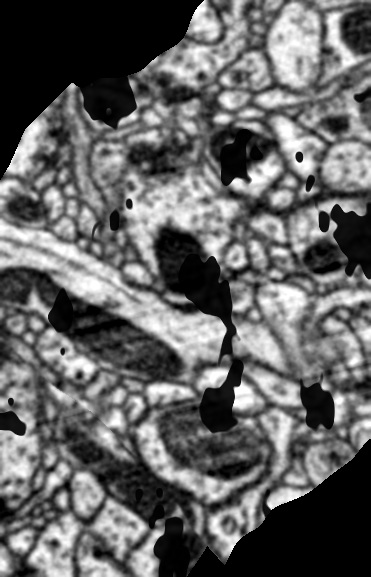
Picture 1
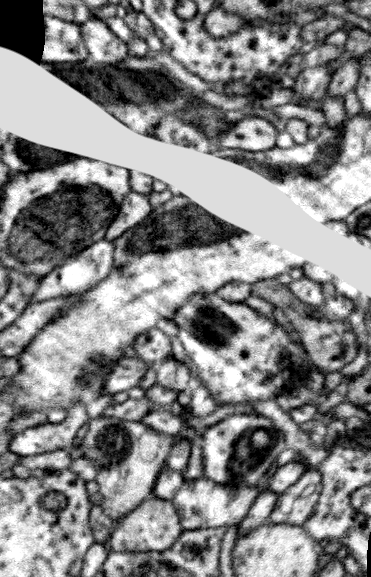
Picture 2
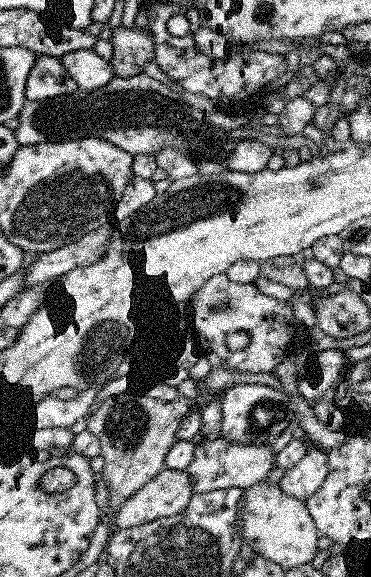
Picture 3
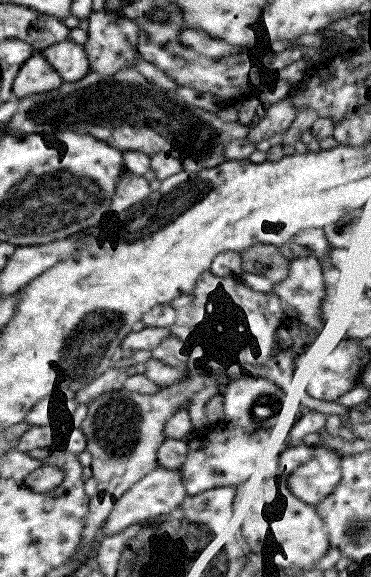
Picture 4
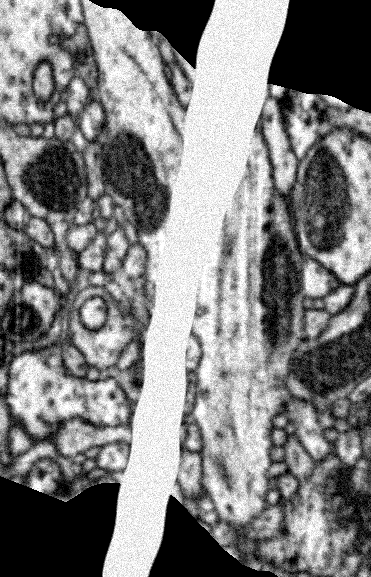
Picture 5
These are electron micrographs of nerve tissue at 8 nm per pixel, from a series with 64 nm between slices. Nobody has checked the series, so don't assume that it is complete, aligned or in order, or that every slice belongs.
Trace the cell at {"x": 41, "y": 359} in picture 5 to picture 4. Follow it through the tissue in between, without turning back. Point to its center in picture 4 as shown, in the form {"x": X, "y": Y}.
{"x": 328, "y": 373}

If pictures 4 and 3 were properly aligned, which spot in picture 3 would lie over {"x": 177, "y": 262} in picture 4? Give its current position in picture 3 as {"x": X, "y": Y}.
{"x": 186, "y": 267}

